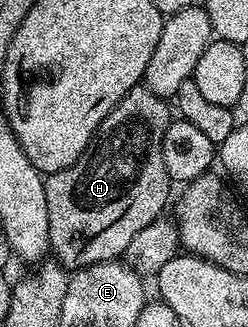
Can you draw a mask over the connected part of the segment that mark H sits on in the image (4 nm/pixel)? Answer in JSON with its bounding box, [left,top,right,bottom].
[45,84,171,259]

